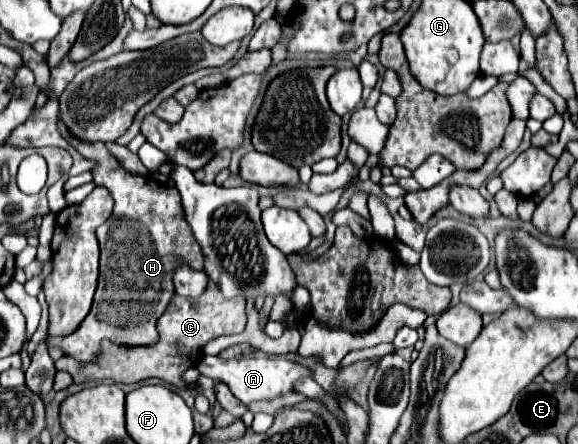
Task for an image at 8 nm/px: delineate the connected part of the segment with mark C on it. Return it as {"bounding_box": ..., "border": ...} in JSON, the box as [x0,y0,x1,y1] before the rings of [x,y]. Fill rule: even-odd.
{"bounding_box":[55,282,247,388],"border":[[[209,282],[207,290],[201,298],[189,300],[189,298],[181,298],[177,294],[173,296],[165,314],[157,322],[157,330],[159,330],[161,338],[155,346],[119,348],[119,346],[113,346],[111,342],[105,342],[103,344],[103,358],[99,364],[81,364],[73,358],[61,356],[59,360],[55,360],[55,368],[69,372],[73,382],[77,382],[77,384],[83,384],[85,380],[101,380],[101,378],[109,378],[113,382],[123,382],[123,384],[125,382],[133,384],[133,382],[157,376],[165,382],[171,382],[177,388],[191,388],[191,384],[187,384],[183,380],[183,372],[187,368],[191,368],[191,364],[197,364],[201,360],[203,346],[217,336],[243,332],[245,324],[247,324],[245,298],[237,296],[233,300],[225,300],[221,296],[219,288],[213,282]]]}

